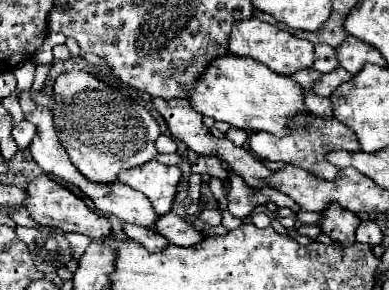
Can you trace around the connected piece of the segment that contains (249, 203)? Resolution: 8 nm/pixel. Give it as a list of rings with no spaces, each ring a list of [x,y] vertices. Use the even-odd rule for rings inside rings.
[[[220,161],[223,168],[230,174],[230,184],[232,184],[232,188],[230,188],[230,192],[228,192],[226,198],[228,198],[228,212],[230,212],[232,216],[244,218],[244,216],[248,216],[256,206],[266,206],[268,202],[274,202],[274,204],[280,206],[280,208],[282,208],[282,206],[290,208],[293,215],[297,216],[298,220],[303,224],[318,224],[318,222],[320,222],[322,214],[318,212],[303,212],[294,200],[290,200],[288,196],[280,194],[280,192],[274,190],[274,188],[272,188],[272,190],[270,190],[270,188],[248,188],[248,186],[242,182],[242,178],[234,176],[234,172],[232,172],[232,169],[226,161]]]

